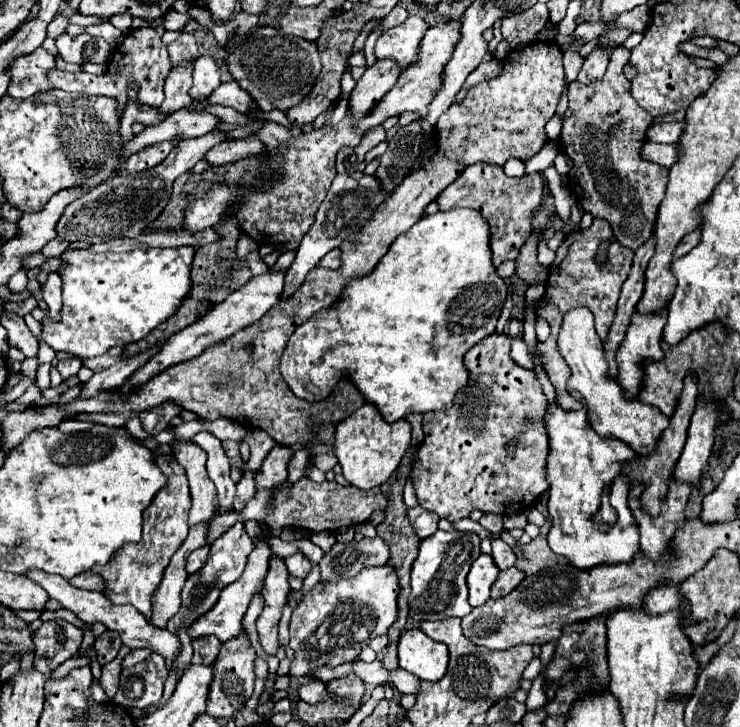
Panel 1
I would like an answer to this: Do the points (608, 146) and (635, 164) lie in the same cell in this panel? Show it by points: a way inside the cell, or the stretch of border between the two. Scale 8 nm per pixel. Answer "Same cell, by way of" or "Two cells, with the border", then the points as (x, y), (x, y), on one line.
Same cell, by way of (615, 162)

